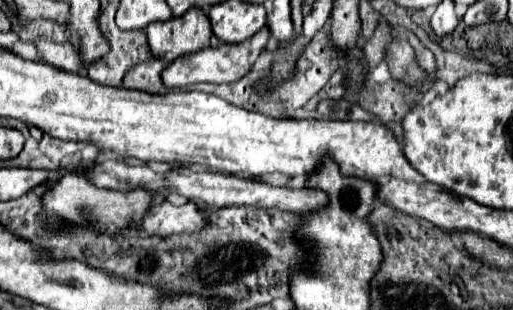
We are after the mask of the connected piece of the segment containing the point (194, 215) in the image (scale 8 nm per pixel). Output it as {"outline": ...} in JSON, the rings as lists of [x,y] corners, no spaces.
{"outline":[[[167,200],[153,204],[149,214],[143,218],[139,226],[149,236],[171,236],[171,234],[191,234],[205,226],[205,216],[197,210],[193,202],[183,206],[173,206]]]}

